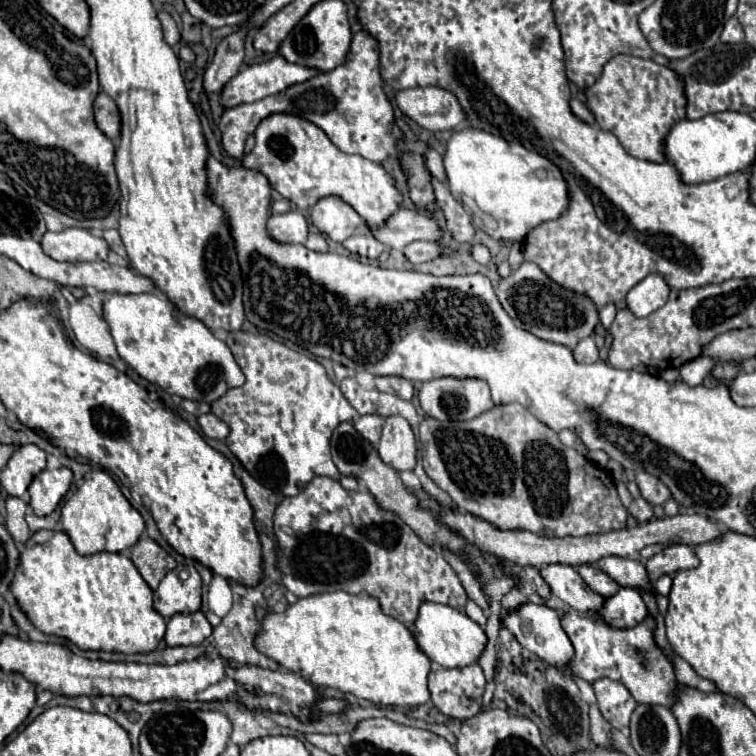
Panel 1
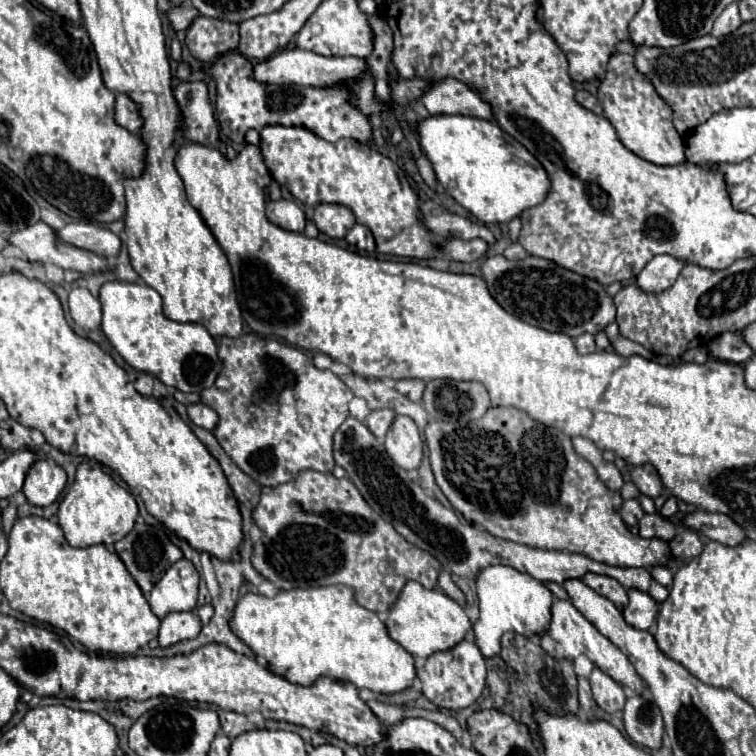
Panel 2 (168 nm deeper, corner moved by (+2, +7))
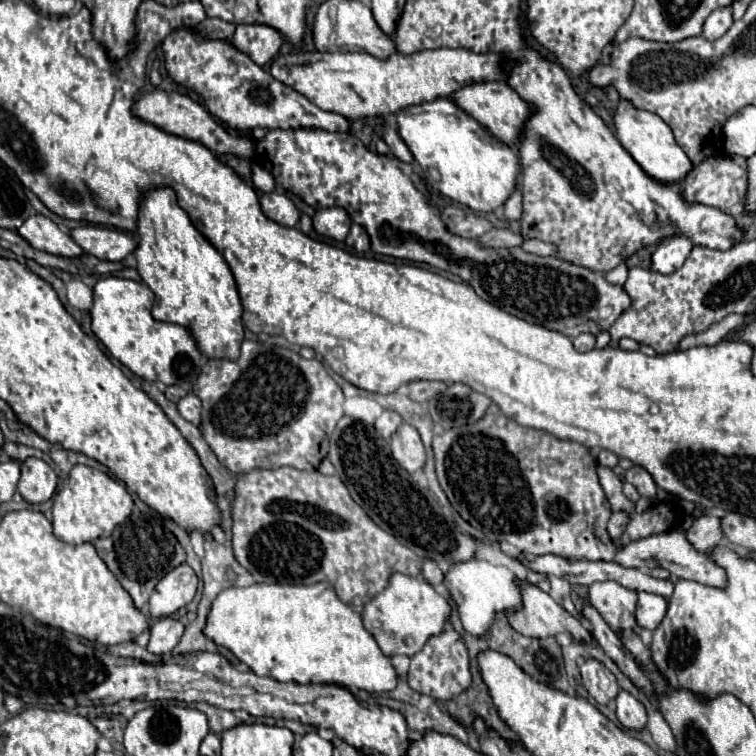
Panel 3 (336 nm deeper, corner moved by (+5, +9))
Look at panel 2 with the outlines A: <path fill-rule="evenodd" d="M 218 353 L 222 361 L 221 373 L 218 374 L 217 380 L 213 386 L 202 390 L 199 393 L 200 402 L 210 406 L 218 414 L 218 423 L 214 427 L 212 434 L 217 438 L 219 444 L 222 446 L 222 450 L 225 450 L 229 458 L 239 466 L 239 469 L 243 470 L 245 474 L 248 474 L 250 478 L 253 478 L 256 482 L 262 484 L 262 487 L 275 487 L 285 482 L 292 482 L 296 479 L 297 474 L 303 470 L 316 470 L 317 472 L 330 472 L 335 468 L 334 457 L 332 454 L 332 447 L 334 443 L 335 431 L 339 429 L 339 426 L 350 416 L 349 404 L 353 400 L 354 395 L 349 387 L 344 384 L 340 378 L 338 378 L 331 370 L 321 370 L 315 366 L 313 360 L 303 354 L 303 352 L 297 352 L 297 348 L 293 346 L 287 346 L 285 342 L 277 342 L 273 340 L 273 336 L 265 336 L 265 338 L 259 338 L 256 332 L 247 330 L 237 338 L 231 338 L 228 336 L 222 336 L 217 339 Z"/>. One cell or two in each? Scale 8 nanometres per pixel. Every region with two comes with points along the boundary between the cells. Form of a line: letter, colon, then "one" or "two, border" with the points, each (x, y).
A: one

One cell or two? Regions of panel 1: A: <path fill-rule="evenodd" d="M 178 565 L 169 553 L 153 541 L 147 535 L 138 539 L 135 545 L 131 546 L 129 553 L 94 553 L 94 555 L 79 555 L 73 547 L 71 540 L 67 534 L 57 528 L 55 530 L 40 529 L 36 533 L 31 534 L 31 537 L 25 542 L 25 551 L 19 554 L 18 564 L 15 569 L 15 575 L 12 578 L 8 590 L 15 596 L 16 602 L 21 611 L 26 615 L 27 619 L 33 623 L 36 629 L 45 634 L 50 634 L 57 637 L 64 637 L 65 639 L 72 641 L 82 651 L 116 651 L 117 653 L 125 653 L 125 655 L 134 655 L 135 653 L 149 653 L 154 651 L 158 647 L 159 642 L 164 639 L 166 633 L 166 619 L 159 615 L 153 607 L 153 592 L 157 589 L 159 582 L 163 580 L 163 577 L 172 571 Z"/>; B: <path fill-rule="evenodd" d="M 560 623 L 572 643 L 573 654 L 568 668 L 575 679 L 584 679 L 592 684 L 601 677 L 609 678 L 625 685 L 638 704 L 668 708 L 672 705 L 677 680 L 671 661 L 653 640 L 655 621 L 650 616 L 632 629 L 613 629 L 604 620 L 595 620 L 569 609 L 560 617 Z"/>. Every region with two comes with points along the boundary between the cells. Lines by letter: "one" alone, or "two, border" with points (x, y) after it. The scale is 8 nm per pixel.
A: two, border (128, 553), (130, 561), (139, 575), (154, 591)
B: one

